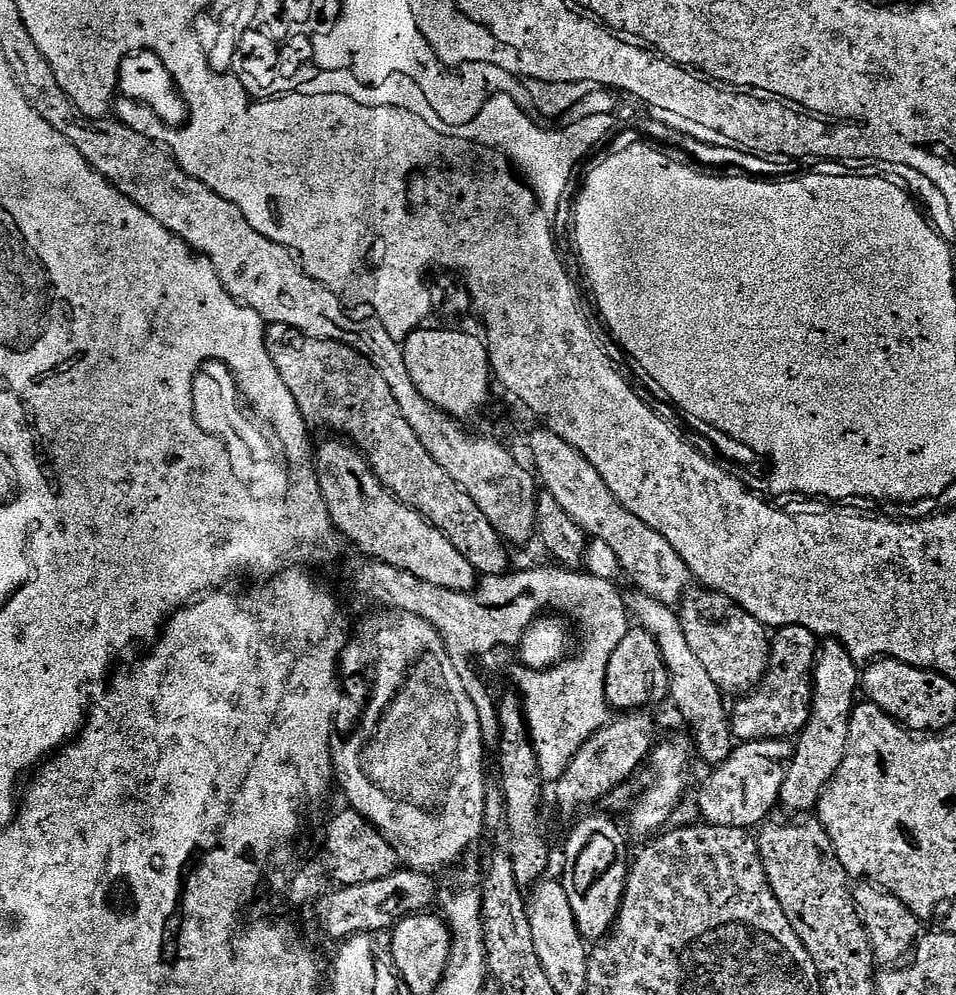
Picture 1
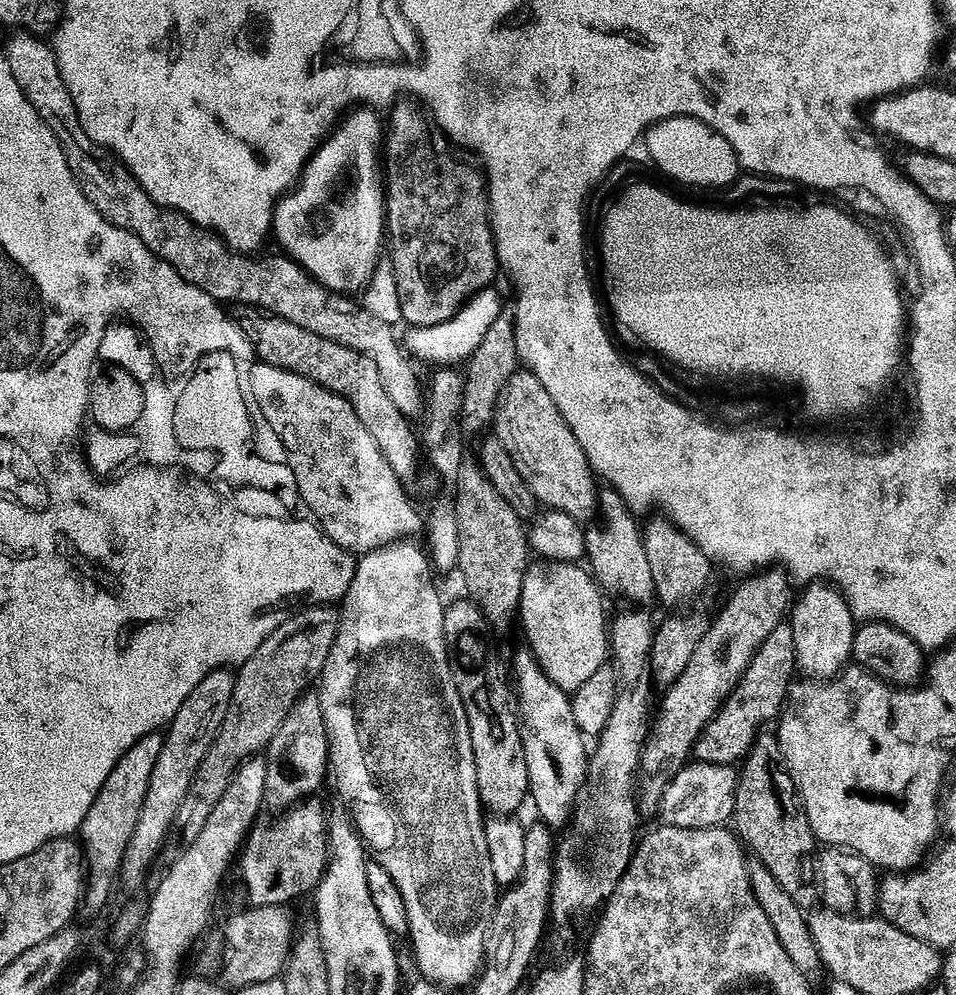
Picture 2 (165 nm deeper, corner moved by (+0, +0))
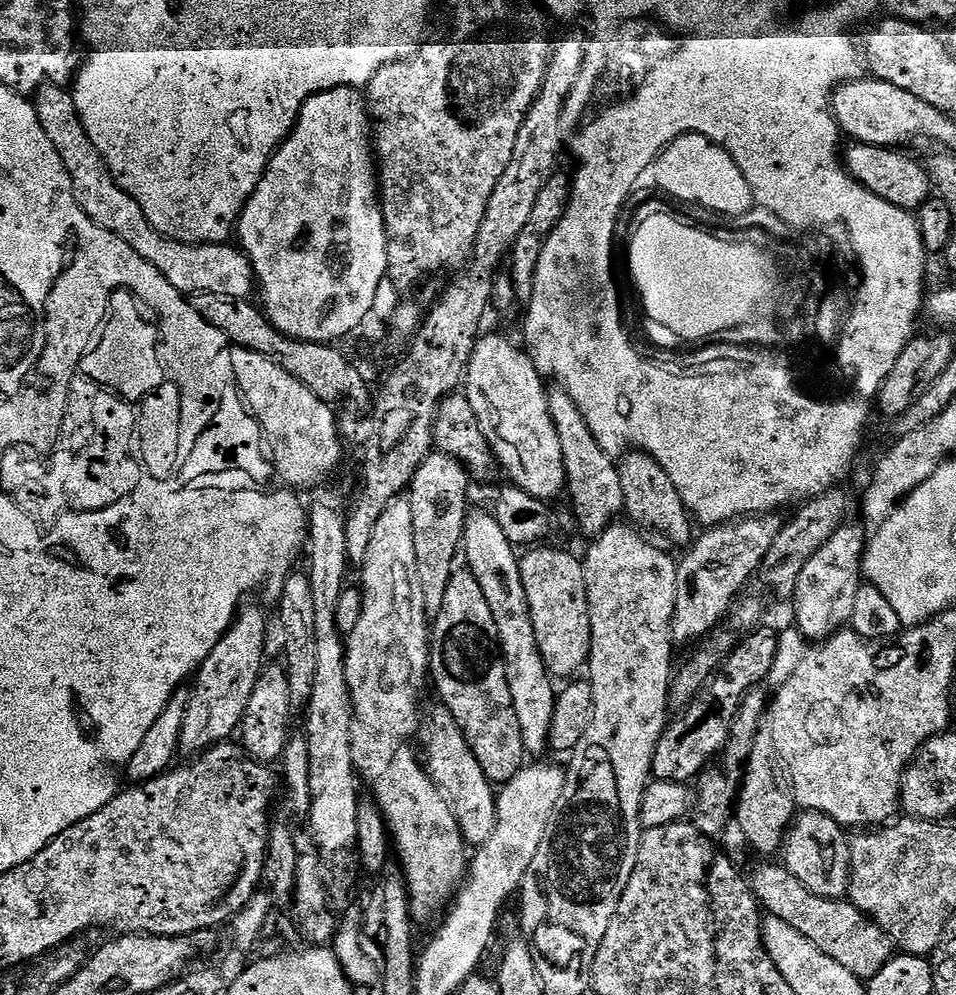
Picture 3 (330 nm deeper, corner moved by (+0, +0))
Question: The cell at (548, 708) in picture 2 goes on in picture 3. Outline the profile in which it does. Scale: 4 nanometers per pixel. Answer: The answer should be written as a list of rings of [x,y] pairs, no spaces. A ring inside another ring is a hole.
[[[469,511],[468,519],[464,522],[462,556],[463,559],[464,556],[468,559],[467,571],[472,572],[478,586],[482,586],[482,595],[486,597],[486,602],[490,606],[490,614],[494,614],[494,626],[498,626],[500,652],[504,655],[510,698],[514,698],[514,710],[518,714],[518,726],[522,730],[524,751],[532,757],[549,751],[548,735],[550,734],[550,722],[554,718],[554,706],[558,692],[555,687],[552,689],[553,677],[549,675],[548,668],[540,654],[540,648],[536,644],[535,628],[531,624],[531,610],[527,604],[526,592],[523,590],[520,561],[516,552],[517,549],[508,541],[506,534],[502,534],[502,526],[498,526],[495,515],[491,511]]]

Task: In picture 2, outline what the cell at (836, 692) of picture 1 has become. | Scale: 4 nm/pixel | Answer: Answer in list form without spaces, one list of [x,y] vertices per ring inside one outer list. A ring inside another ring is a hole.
[[[813,582],[803,589],[800,601],[793,603],[790,608],[790,623],[794,630],[794,646],[796,647],[796,663],[801,673],[805,672],[805,677],[821,676],[821,681],[827,682],[840,675],[849,667],[852,660],[852,647],[856,637],[858,621],[848,609],[848,603],[843,595],[831,583]]]

